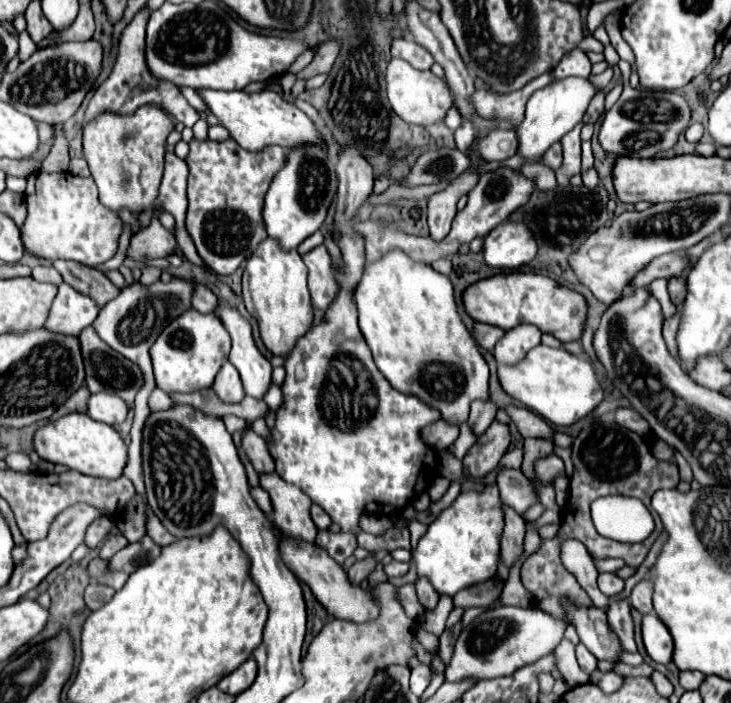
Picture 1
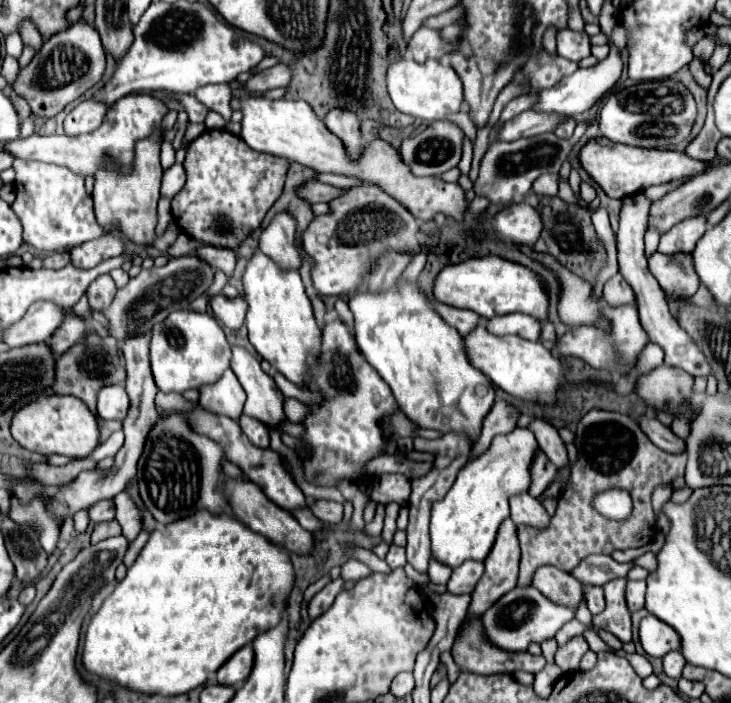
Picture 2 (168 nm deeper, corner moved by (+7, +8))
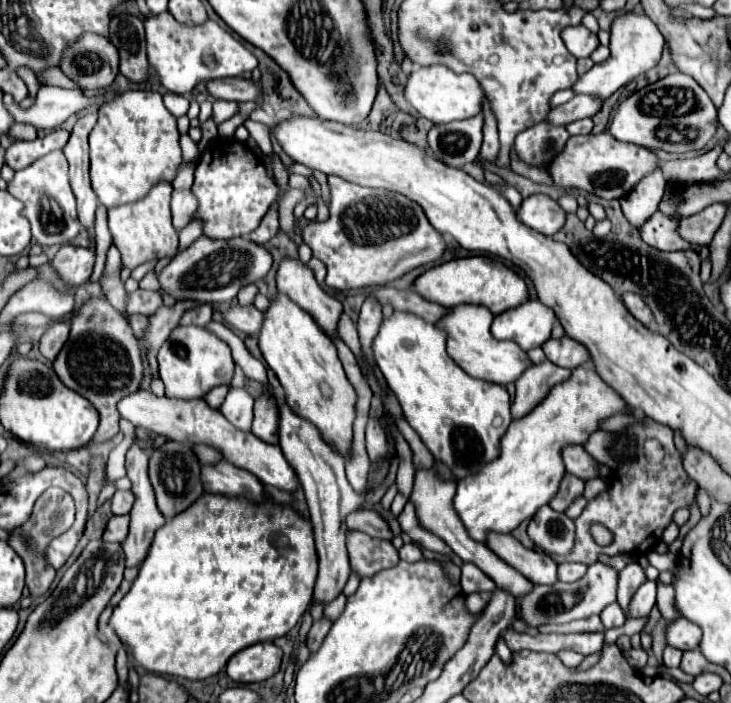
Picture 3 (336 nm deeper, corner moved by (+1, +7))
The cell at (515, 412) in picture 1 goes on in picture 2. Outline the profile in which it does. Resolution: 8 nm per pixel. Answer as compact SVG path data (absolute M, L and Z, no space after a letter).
M534 420L528 428L534 432L534 436L540 444L540 450L548 456L549 460L552 460L552 464L556 464L558 468L568 464L566 444L562 442L562 438L554 426L550 426L548 422L542 422L542 420Z

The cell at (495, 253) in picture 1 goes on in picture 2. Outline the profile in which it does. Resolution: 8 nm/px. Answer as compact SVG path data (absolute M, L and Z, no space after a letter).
M512 202L494 216L496 234L522 248L530 248L540 238L542 228L540 212L526 202Z

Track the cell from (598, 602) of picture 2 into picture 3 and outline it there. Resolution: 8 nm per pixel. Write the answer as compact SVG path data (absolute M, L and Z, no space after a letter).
M618 603L606 605L606 607L602 609L602 613L600 613L600 619L602 619L602 623L604 623L604 627L606 627L606 629L624 625L624 613L622 613L622 609L620 609L620 605L618 605Z

